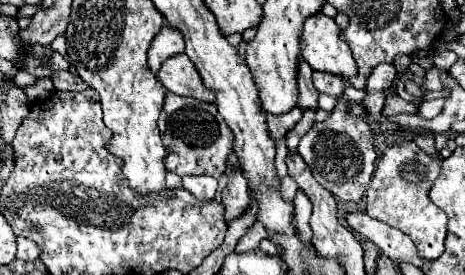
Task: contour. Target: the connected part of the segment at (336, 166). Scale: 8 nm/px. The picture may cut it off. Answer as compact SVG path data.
M344 101L336 103L332 115L326 121L312 125L312 129L300 139L298 153L310 167L314 179L326 191L330 191L334 199L350 203L358 203L366 195L378 159L374 151L374 133L370 129L368 115L364 117L348 115Z

